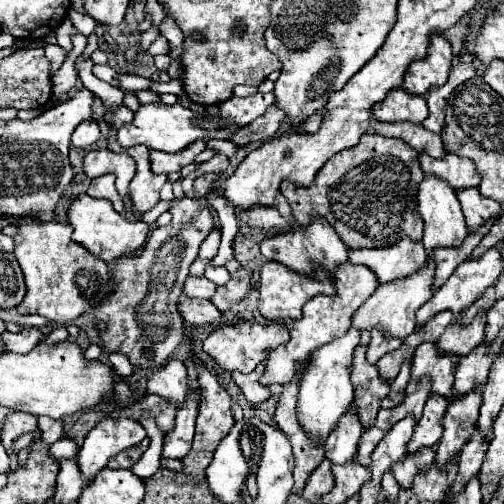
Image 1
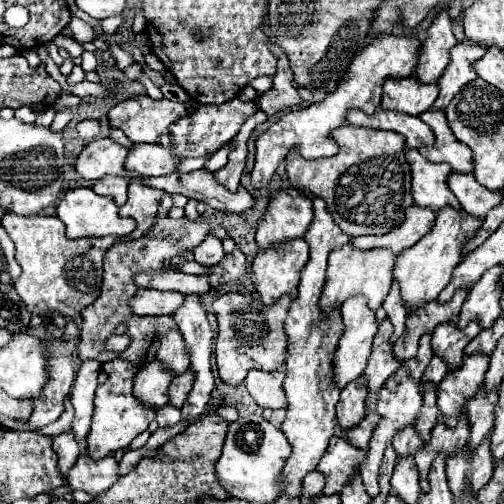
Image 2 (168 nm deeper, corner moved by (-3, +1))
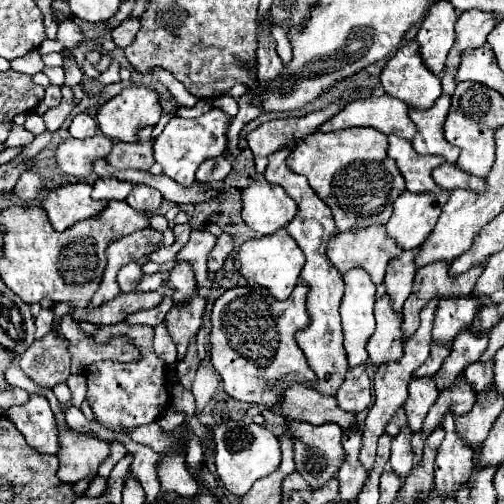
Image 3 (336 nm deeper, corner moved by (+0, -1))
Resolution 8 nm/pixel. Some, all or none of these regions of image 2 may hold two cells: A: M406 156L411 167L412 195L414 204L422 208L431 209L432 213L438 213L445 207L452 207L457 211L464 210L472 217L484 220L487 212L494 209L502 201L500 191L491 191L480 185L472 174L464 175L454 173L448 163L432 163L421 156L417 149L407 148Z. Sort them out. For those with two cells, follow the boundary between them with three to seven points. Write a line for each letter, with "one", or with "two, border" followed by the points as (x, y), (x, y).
A: two, border (451, 171), (446, 182), (462, 209)

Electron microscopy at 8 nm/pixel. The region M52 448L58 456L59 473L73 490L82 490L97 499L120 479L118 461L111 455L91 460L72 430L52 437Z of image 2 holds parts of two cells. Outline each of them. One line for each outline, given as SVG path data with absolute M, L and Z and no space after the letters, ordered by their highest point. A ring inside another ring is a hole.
M69 430L52 437L52 448L58 456L59 473L66 478L79 456L83 454L84 447L75 439L73 431Z
M83 451L67 474L66 482L73 490L82 490L97 499L111 489L119 479L118 461L113 456L91 460L89 454Z

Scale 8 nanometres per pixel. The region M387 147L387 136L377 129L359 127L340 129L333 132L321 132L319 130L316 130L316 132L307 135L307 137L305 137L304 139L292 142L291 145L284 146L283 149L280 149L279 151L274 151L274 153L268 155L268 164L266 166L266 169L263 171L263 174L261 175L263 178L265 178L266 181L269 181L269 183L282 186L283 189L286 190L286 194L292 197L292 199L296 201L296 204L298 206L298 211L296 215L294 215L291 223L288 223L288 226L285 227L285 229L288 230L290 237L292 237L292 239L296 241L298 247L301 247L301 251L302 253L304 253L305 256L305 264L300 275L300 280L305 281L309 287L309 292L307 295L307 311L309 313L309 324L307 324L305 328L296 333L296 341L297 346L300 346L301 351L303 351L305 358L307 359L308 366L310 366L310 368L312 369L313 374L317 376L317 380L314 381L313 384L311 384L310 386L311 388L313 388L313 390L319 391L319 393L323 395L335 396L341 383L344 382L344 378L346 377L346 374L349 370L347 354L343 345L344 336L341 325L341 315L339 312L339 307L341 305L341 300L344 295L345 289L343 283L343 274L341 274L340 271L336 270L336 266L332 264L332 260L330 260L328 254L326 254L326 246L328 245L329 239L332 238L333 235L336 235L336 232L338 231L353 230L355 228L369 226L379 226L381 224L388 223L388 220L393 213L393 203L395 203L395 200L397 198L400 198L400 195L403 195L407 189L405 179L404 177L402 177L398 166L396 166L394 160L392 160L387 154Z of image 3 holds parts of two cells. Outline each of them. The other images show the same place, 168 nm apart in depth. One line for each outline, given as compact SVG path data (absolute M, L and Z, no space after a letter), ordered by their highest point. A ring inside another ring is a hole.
M371 128L316 132L297 141L286 159L288 168L306 177L319 199L330 207L338 231L388 223L393 203L406 189L398 166L387 154L388 139Z
M297 141L292 142L291 145L284 146L283 149L268 155L268 164L261 176L269 183L282 186L286 190L286 194L292 197L298 206L296 215L285 229L296 241L298 247L301 247L305 256L300 280L305 281L309 287L307 295L309 324L296 333L296 341L297 346L300 346L307 359L308 366L317 376L317 380L310 385L311 388L323 395L335 396L349 370L339 312L345 289L343 274L336 270L336 266L332 264L332 260L326 254L328 241L333 235L336 235L338 228L336 228L330 207L322 199L319 199L314 189L308 184L306 177L297 175L288 168L286 159L296 145Z

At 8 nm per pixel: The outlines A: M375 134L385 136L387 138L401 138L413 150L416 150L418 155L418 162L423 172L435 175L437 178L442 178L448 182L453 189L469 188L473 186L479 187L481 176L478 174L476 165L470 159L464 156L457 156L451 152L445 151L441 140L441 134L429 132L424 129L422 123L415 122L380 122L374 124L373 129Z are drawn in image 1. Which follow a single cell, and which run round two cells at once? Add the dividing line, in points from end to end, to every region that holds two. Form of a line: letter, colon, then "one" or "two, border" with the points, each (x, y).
A: two, border (445, 151), (442, 157), (432, 157), (425, 152), (419, 153)

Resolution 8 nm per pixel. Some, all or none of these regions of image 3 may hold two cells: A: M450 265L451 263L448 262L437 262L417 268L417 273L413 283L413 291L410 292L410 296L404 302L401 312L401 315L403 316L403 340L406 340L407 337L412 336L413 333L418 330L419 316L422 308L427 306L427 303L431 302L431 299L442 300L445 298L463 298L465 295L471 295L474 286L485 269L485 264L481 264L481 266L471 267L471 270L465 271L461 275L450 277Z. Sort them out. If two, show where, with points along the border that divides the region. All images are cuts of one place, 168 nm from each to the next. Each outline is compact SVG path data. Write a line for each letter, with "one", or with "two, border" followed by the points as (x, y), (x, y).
A: one

